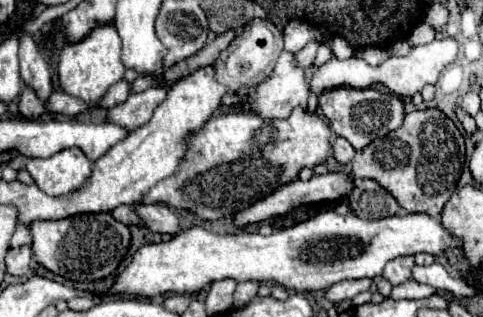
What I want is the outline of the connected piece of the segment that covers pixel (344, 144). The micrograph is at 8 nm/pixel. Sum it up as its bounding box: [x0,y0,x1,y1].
[332,137,356,165]

